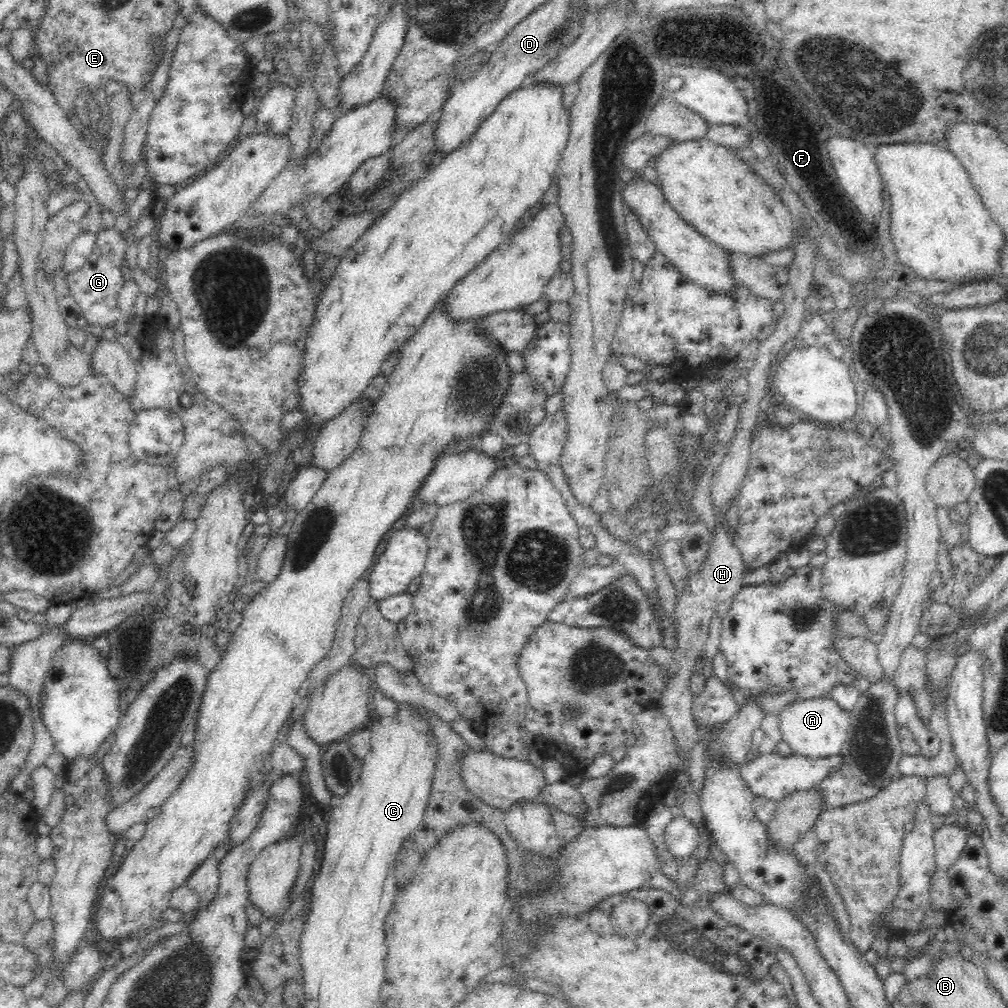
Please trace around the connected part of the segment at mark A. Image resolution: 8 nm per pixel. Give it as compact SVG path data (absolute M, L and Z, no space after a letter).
M828 696L795 700L783 706L777 717L781 739L792 748L795 755L810 758L838 755L849 734L849 714Z

